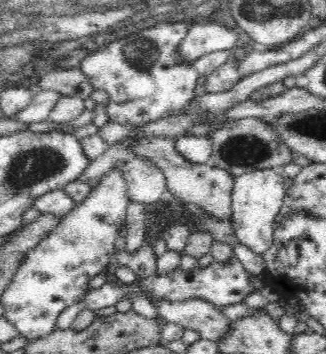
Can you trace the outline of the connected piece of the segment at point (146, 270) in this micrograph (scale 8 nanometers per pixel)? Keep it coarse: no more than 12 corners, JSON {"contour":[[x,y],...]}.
{"contour":[[145,243],[139,251],[115,253],[105,272],[126,265],[138,278],[157,271],[154,247]]}

